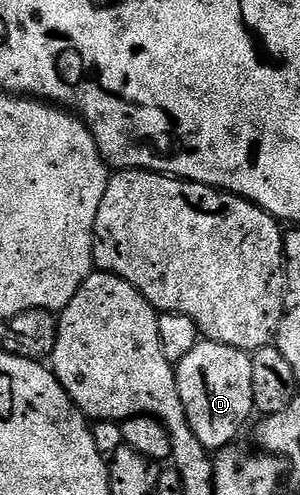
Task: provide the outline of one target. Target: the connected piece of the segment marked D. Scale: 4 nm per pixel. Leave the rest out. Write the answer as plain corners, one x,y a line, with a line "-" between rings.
204,339
198,340
195,348
187,355
183,355
183,359
176,362
176,375
179,387
179,396
183,401
183,406
186,407
187,421
190,424
190,429
195,433
197,439
208,451
220,451
222,449
228,449
234,444
233,441
241,433
241,428
249,421
249,416
254,416
255,410
253,408
253,396
251,395
251,356
250,354
244,353
241,349
235,347
227,347
223,343
215,343
214,341
207,341

